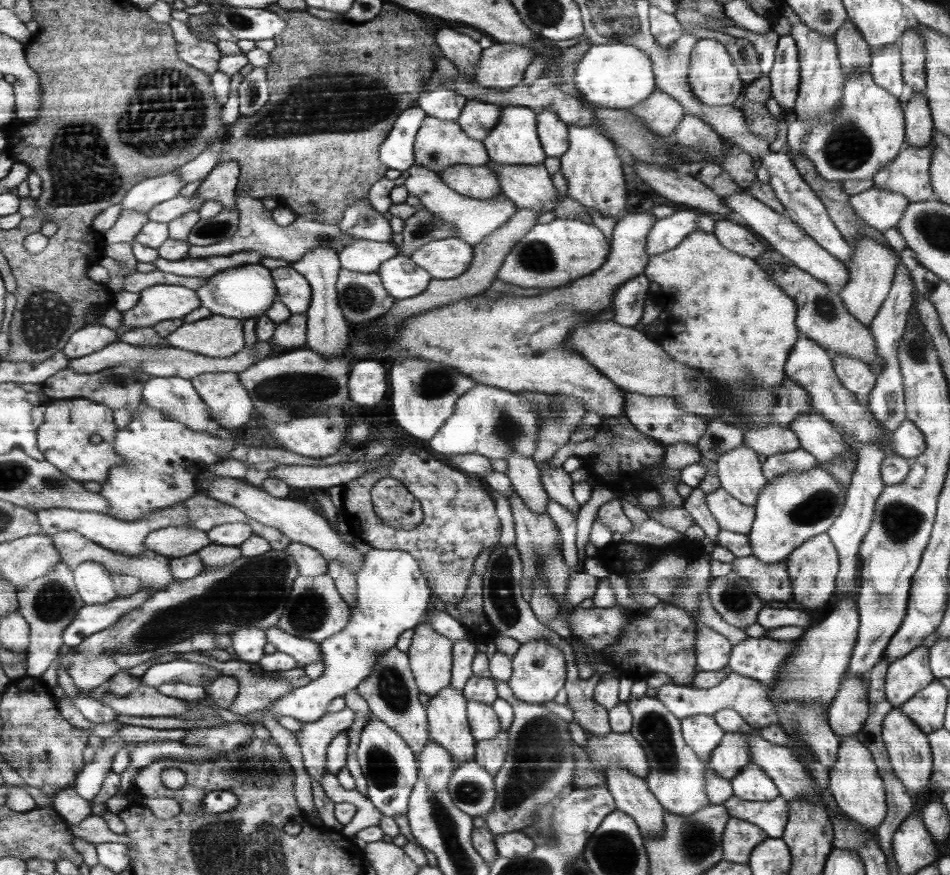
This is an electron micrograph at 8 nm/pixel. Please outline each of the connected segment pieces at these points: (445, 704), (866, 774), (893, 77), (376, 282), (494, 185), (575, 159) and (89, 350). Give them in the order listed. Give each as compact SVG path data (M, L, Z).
M451 683L444 687L438 695L432 696L427 707L426 723L429 725L427 738L438 741L444 749L451 750L452 757L455 758L456 766L470 763L475 760L475 748L478 742L471 732L470 720L467 716L468 700L464 693L458 688L452 688Z
M854 737L840 741L836 764L830 773L830 791L842 813L856 825L873 832L883 824L889 811L884 780L870 750Z
M898 42L882 47L872 54L869 73L874 77L875 83L899 98L907 93L902 70L902 52Z
M342 269L338 279L338 300L349 323L379 319L397 302L384 288L377 272L351 272Z
M465 165L448 167L437 174L456 192L477 199L494 199L502 195L498 173L487 165Z
M570 125L570 146L560 157L561 171L567 182L566 196L573 198L587 209L596 209L604 216L617 220L616 214L626 204L626 182L622 162L616 156L614 144L602 132L591 126Z
M89 325L76 332L64 351L72 359L78 359L103 351L104 348L111 347L118 340L119 335L116 330L104 325Z

